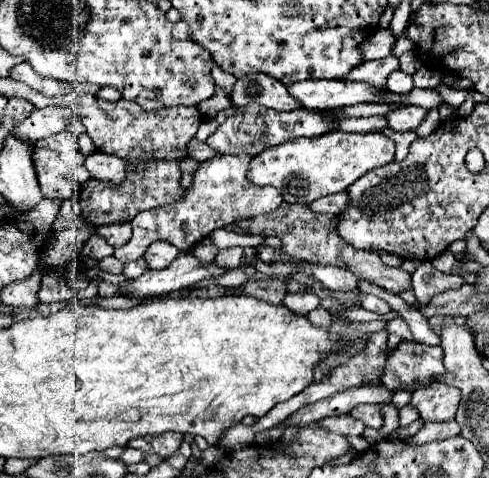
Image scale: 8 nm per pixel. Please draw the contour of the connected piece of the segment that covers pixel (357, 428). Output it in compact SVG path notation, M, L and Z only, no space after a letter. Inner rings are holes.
M340 415L340 417L326 417L324 421L320 421L320 425L328 431L336 431L340 435L362 435L364 431L364 423L354 419L352 415Z

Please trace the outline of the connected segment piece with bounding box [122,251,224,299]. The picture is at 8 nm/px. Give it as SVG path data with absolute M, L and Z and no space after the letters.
M182 251L166 269L158 269L158 271L150 269L142 277L126 281L122 289L130 289L130 297L154 299L184 289L192 283L218 277L222 273L224 269L220 269L216 261L202 263L194 257L192 251Z

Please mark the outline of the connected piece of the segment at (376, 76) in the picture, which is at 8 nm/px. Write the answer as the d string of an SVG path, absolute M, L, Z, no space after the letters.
M384 57L384 59L376 59L376 61L364 61L364 65L358 65L356 69L352 69L352 73L348 73L348 77L344 77L346 81L368 81L370 85L386 85L386 79L392 71L400 69L400 61L398 57Z

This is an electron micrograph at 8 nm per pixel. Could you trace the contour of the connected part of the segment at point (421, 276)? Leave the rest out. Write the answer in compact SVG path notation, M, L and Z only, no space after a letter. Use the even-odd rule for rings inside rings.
M425 261L412 274L411 284L416 300L428 304L437 294L458 289L464 284L460 275L445 274L437 270L430 261Z

